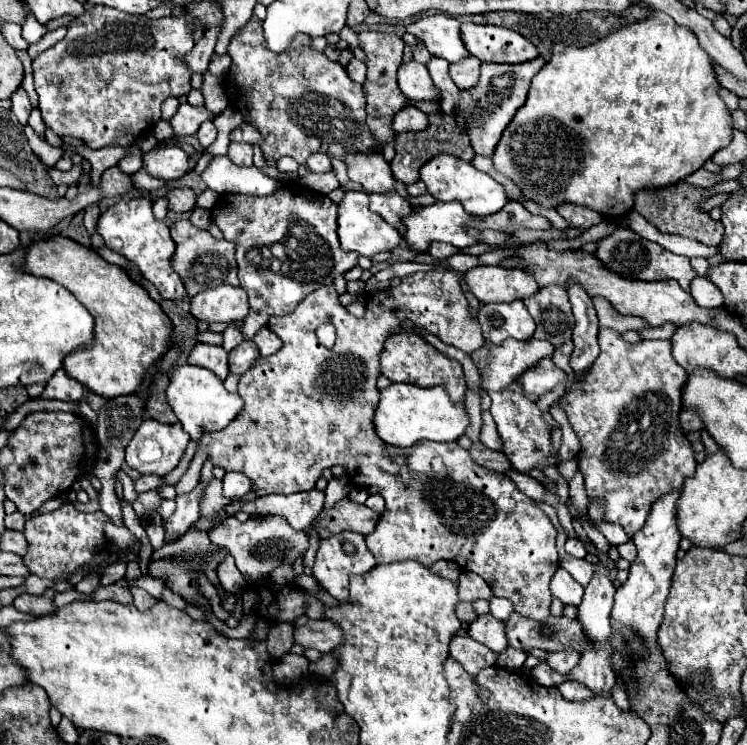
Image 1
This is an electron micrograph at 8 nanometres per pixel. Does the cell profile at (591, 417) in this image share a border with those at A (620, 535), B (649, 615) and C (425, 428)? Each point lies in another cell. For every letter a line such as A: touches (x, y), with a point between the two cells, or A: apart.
A: touches (621, 526)
B: touches (652, 506)
C: apart

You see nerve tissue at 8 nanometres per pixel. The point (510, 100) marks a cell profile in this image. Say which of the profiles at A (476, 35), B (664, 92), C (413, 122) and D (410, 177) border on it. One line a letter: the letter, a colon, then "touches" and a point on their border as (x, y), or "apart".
A: touches (510, 63)
B: touches (517, 109)
C: apart
D: touches (466, 133)

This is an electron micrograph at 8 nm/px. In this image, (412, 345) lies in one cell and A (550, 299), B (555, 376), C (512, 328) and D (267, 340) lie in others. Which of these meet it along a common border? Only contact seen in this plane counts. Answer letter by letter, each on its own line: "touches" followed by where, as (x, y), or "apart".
A: apart
B: apart
C: apart
D: apart

